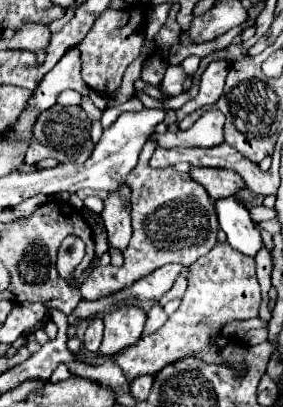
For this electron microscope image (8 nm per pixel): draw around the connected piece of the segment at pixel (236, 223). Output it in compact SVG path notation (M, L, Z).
M225 197L215 203L219 227L227 233L227 243L241 251L243 255L255 257L261 249L261 233L255 229L255 223L249 217L249 211L237 203L235 197Z

